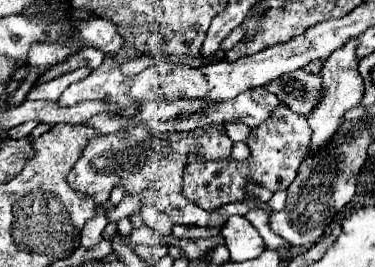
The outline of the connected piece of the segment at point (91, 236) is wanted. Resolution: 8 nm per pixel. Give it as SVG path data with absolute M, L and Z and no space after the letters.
M96 206L96 214L94 218L90 218L84 228L82 228L82 246L84 248L92 248L96 246L100 240L102 240L102 230L106 228L108 224L108 218L106 218L106 208L102 206Z

